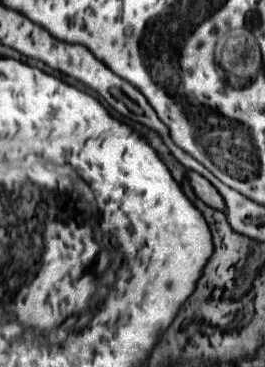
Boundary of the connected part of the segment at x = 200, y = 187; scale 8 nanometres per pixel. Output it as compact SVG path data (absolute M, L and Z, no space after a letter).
M189 171L189 181L191 181L191 187L193 187L195 195L197 195L203 203L207 203L207 205L213 207L213 209L225 211L225 201L223 201L223 197L217 193L217 189L215 189L205 177L201 177L201 175L195 173L195 171Z

